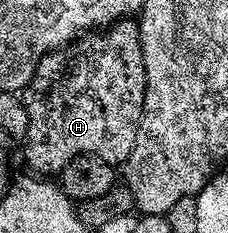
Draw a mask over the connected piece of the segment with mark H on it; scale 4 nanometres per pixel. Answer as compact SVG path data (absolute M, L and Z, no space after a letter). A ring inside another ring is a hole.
M131 18L117 20L102 30L92 30L72 40L64 48L46 52L21 96L27 112L27 139L23 141L21 151L31 167L28 169L35 174L59 174L78 156L96 156L112 166L126 165L137 142L137 130L143 117L146 81L139 26Z

